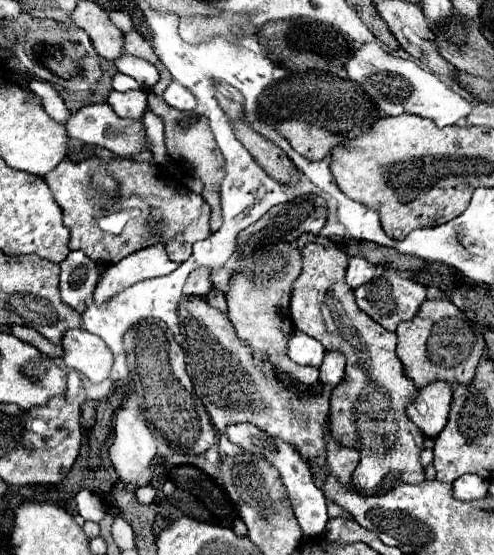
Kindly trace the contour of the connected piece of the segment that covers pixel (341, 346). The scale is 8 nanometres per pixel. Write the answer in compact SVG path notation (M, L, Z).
M307 232L297 238L297 246L303 254L303 272L293 284L289 310L297 330L319 340L325 350L341 352L347 360L343 386L335 386L331 394L331 426L335 426L335 434L339 434L343 442L351 442L351 446L359 446L359 454L363 454L363 462L359 462L359 466L355 468L355 486L359 486L359 490L371 490L371 486L379 486L387 470L399 470L403 474L401 482L423 482L425 472L419 464L419 454L423 450L425 436L405 414L405 406L411 398L415 398L417 386L409 376L405 376L403 364L395 354L395 346L397 346L395 332L385 330L381 324L369 318L355 304L353 288L347 286L345 282L347 254L343 250L339 250L329 238L307 234Z

